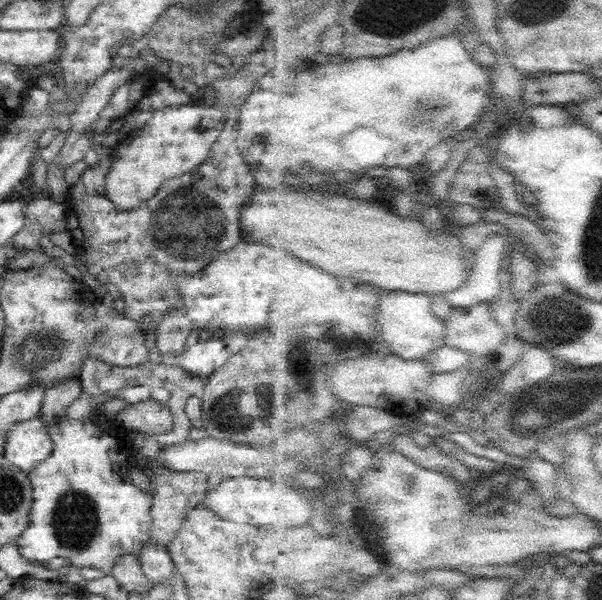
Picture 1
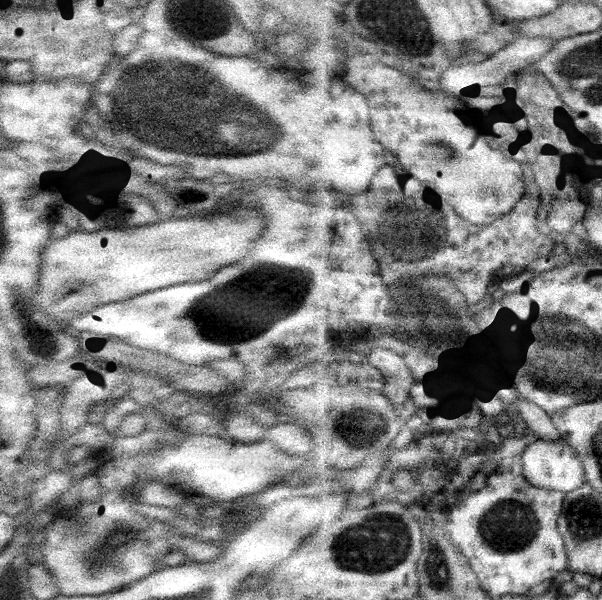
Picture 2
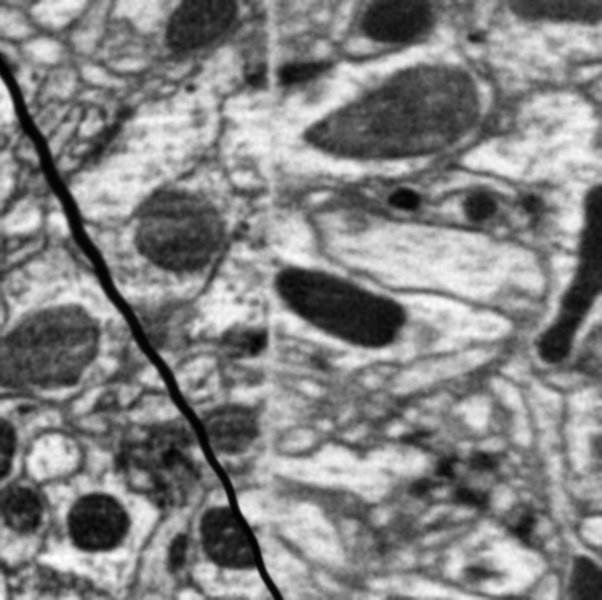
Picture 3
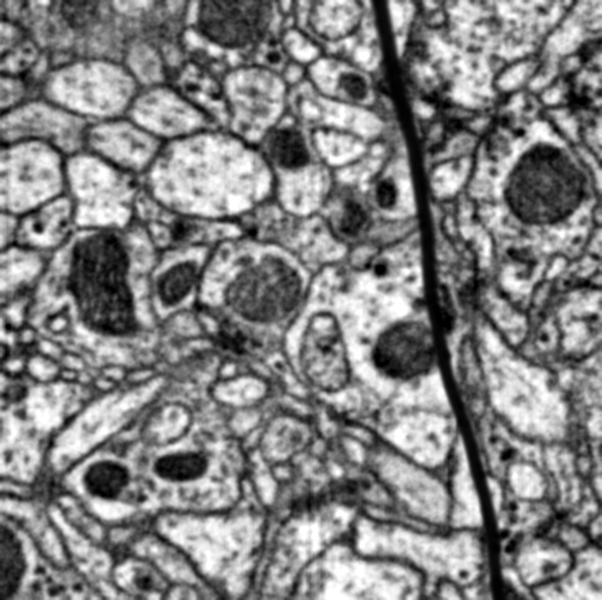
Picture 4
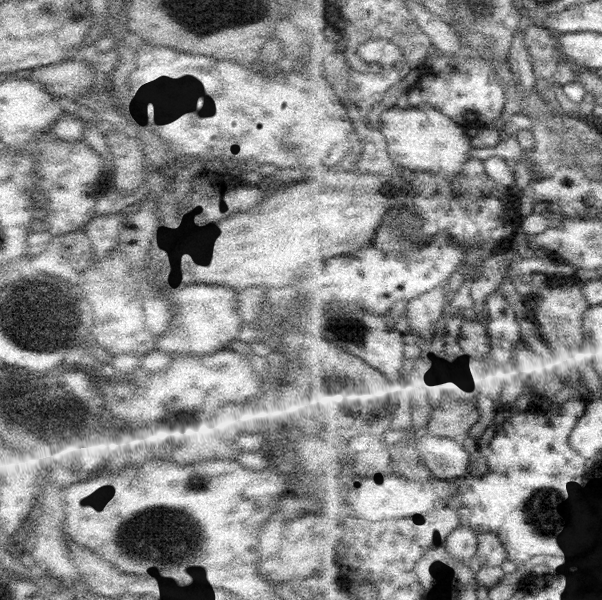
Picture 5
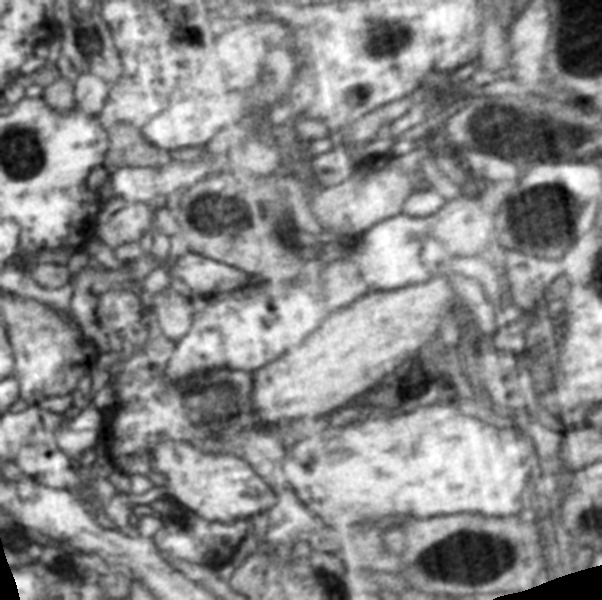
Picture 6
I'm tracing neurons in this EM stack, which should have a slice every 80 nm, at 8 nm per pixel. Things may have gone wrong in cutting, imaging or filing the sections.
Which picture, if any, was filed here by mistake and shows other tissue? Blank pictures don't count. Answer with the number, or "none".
4

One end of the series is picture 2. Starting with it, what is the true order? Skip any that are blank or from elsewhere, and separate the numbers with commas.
2, 3, 1, 6, 5

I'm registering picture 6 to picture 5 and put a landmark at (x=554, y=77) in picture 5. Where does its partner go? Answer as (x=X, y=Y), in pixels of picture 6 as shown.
(x=110, y=584)

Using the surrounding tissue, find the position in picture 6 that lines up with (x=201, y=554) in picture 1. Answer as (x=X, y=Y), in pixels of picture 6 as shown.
(x=139, y=81)

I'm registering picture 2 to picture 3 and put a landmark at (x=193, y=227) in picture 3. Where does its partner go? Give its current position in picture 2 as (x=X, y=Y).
(x=400, y=223)

